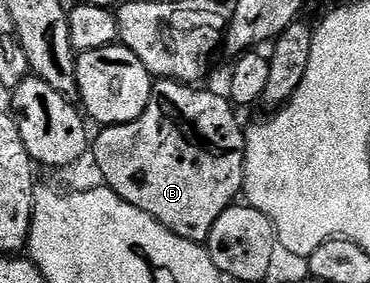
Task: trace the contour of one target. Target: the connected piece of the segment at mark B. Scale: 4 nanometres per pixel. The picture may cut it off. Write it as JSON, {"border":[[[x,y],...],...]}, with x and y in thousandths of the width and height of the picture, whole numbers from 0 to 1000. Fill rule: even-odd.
{"border":[[[443,279],[416,283],[414,329],[403,343],[397,378],[386,392],[386,406],[376,406],[376,420],[365,420],[341,442],[300,442],[270,459],[273,473],[254,481],[246,498],[246,558],[262,580],[262,597],[273,608],[273,625],[292,664],[311,675],[311,689],[322,689],[343,717],[354,717],[354,731],[376,731],[376,746],[386,746],[397,760],[408,760],[408,774],[419,774],[441,802],[451,802],[473,830],[484,830],[495,845],[505,845],[514,859],[562,855],[570,830],[570,802],[581,802],[581,774],[592,774],[592,760],[603,760],[603,746],[614,746],[622,724],[643,707],[641,693],[654,693],[662,661],[662,491],[665,459],[651,459],[651,428],[641,417],[643,389],[635,382],[616,339],[573,329],[565,314],[532,314],[530,297],[503,293],[497,286],[451,286]]]}

